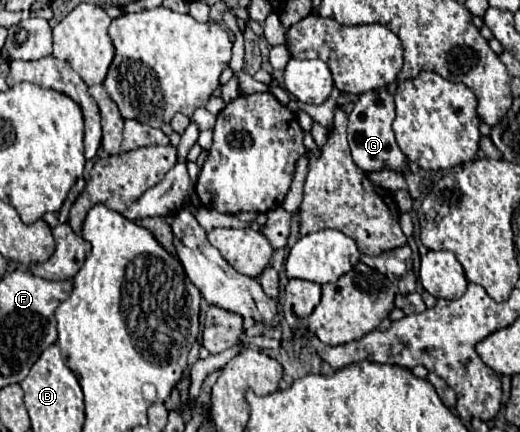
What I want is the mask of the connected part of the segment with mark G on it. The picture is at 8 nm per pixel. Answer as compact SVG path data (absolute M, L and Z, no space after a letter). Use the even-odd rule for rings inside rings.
M386 89L380 91L368 91L358 97L354 103L354 109L348 119L348 143L354 157L354 163L364 171L382 171L382 169L404 169L404 155L396 145L392 121L396 117L396 105L392 93Z

